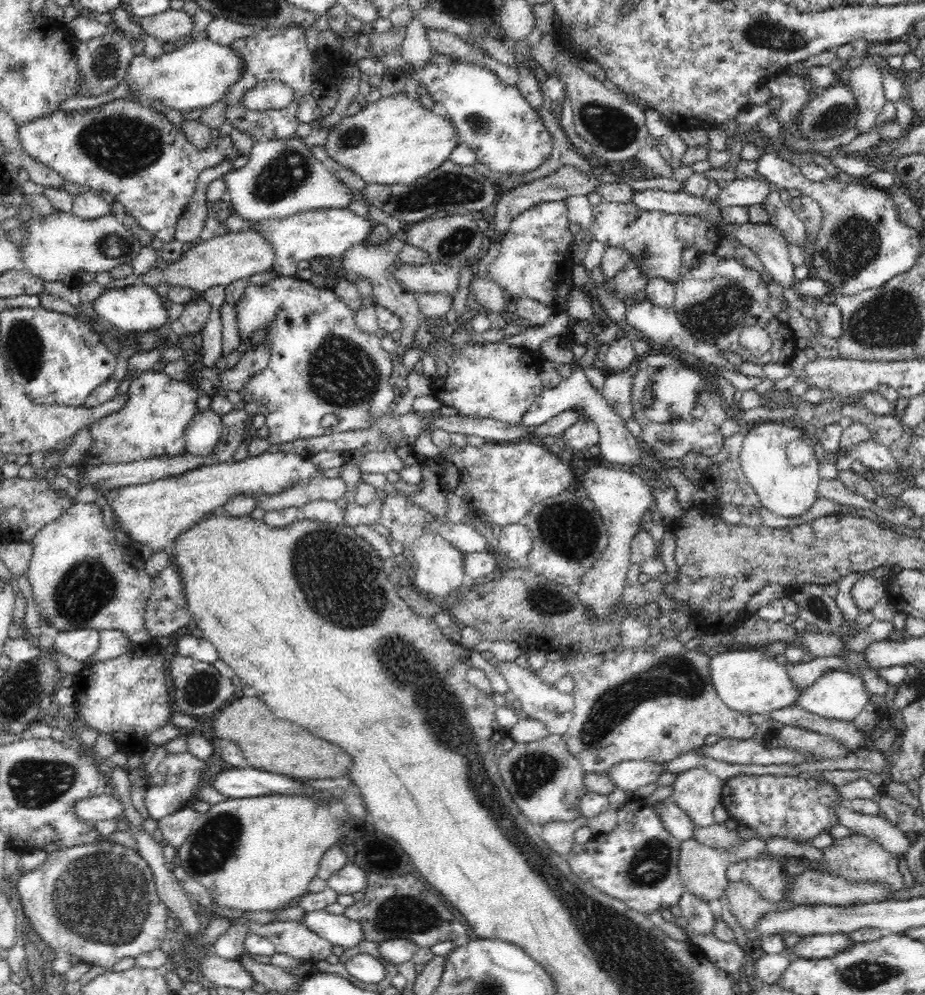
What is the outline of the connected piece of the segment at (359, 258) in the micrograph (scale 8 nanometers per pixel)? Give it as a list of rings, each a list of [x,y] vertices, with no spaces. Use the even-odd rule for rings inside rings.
[[[394,238],[388,240],[388,242],[384,242],[384,244],[378,244],[378,246],[373,246],[368,243],[358,244],[358,246],[352,246],[352,248],[340,258],[344,270],[354,272],[358,277],[364,276],[364,278],[368,278],[373,287],[373,294],[376,296],[377,302],[400,317],[402,326],[400,326],[400,329],[396,332],[396,354],[414,346],[412,341],[415,332],[418,330],[418,327],[424,324],[428,319],[428,316],[420,312],[415,293],[402,289],[400,283],[398,283],[398,281],[390,275],[390,271],[388,271],[388,266],[394,265],[396,258],[398,258],[400,254],[400,250],[402,250],[404,246],[406,246],[405,242],[402,242],[402,240],[394,240]]]

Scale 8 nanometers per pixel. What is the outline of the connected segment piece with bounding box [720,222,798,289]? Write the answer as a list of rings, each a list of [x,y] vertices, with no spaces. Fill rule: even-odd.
[[[728,223],[722,225],[724,238],[737,239],[740,245],[748,247],[757,257],[760,264],[768,270],[771,278],[783,288],[794,288],[794,265],[789,256],[787,238],[770,223]]]

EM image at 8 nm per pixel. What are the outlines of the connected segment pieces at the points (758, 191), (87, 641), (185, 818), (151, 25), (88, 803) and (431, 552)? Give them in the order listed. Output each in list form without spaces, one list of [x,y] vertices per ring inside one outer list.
[[[742,178],[729,182],[726,188],[720,189],[716,200],[712,201],[718,207],[752,206],[761,204],[772,192],[769,183],[756,178]]]
[[[90,628],[68,630],[58,633],[52,641],[52,648],[85,665],[98,652],[99,640],[99,632]]]
[[[186,806],[161,818],[157,822],[157,836],[162,844],[171,844],[177,849],[191,833],[198,815],[196,810]]]
[[[171,8],[138,20],[143,32],[147,32],[164,43],[174,43],[179,38],[186,38],[194,31],[193,22],[193,16],[186,14],[183,9],[174,10]]]
[[[108,792],[76,802],[73,806],[75,813],[87,822],[119,820],[123,812],[123,805],[119,797]]]
[[[437,532],[422,533],[418,540],[414,542],[411,547],[414,560],[418,564],[415,571],[414,588],[418,593],[427,596],[439,596],[440,598],[447,599],[454,590],[461,589],[462,585],[467,581],[467,577],[463,565],[464,553],[453,546]]]

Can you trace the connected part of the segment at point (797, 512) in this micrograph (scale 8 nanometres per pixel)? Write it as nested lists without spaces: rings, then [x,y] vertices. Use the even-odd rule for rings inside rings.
[[[767,420],[755,423],[748,430],[739,452],[739,462],[762,507],[778,516],[792,518],[802,516],[818,500],[820,454],[798,422]]]

